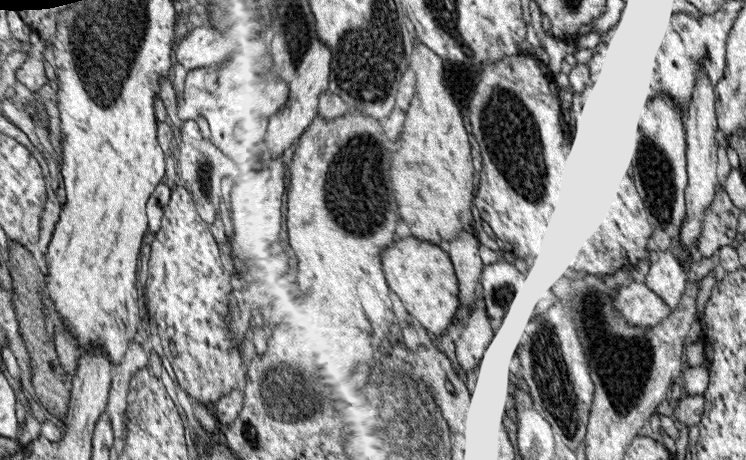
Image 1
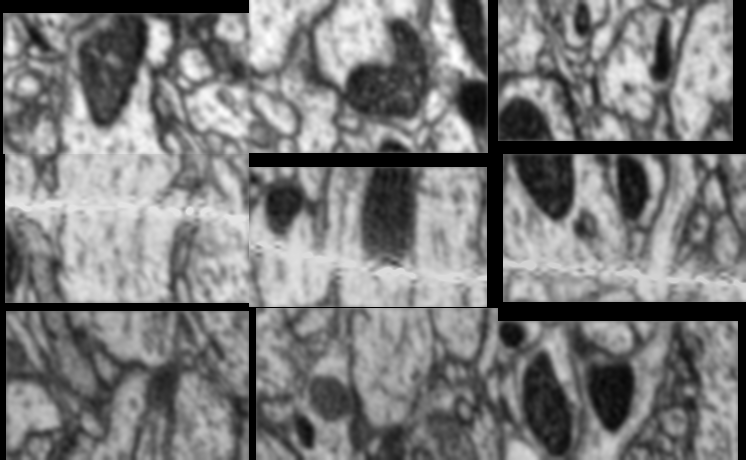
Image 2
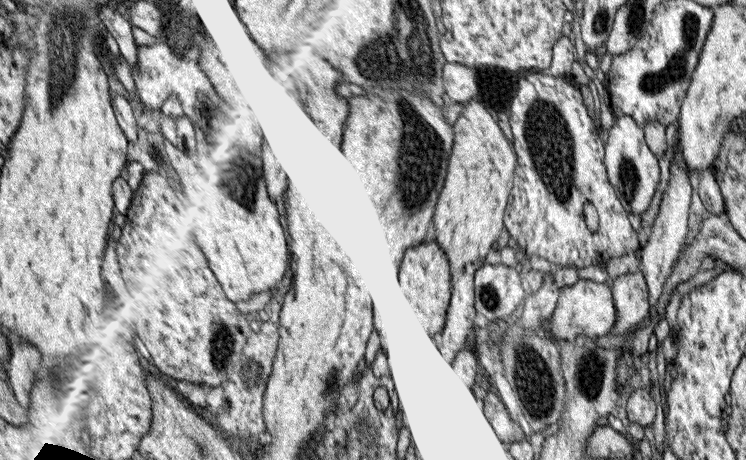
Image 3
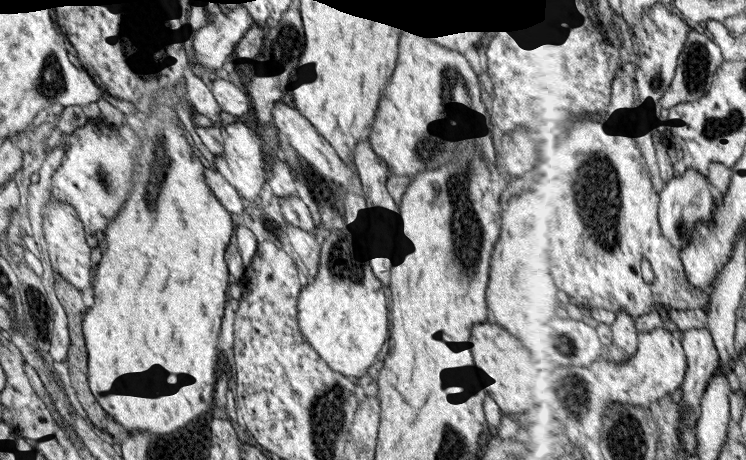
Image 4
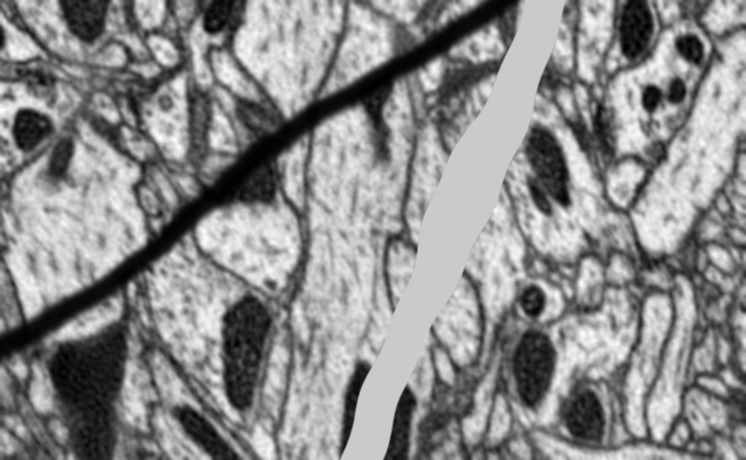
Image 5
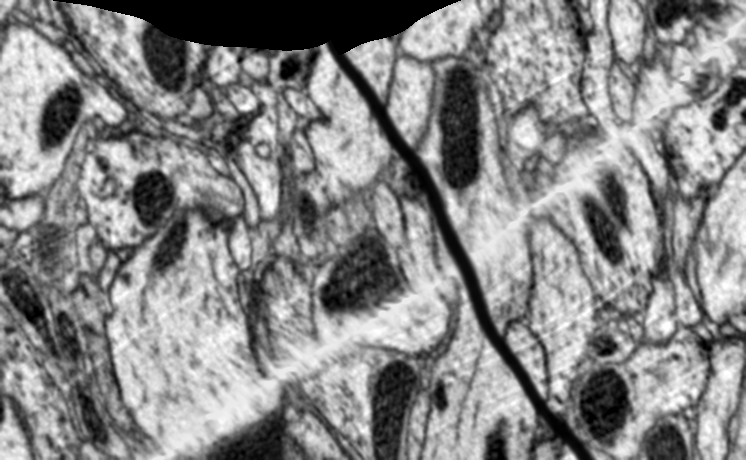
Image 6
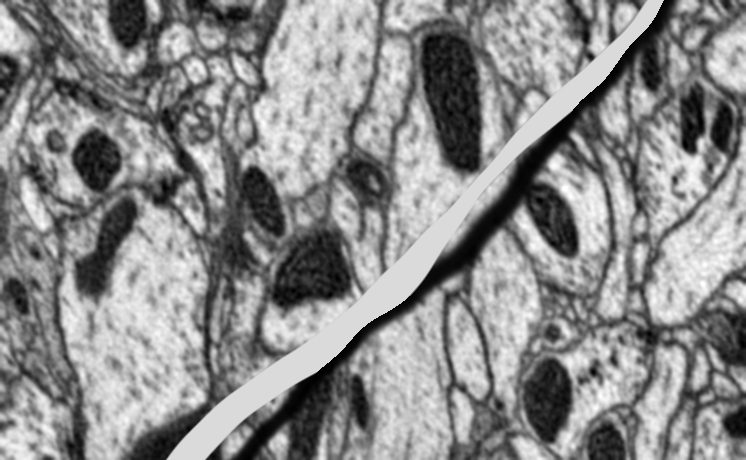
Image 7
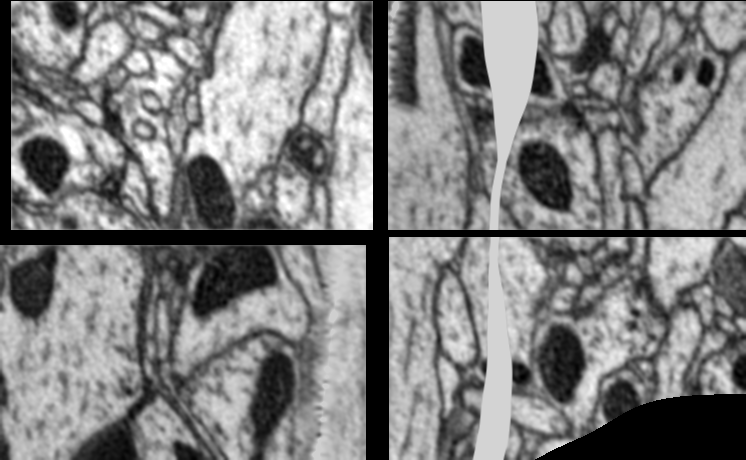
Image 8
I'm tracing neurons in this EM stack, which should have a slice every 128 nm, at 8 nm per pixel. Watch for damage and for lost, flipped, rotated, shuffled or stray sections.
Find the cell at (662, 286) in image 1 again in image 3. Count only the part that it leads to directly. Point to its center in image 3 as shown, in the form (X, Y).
(630, 291)

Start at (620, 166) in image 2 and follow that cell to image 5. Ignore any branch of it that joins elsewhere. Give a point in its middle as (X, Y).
(623, 177)

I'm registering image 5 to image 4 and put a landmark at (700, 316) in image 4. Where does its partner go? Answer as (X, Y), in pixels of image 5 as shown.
(653, 265)

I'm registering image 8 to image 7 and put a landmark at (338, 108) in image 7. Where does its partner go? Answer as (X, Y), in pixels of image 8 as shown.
(284, 81)

